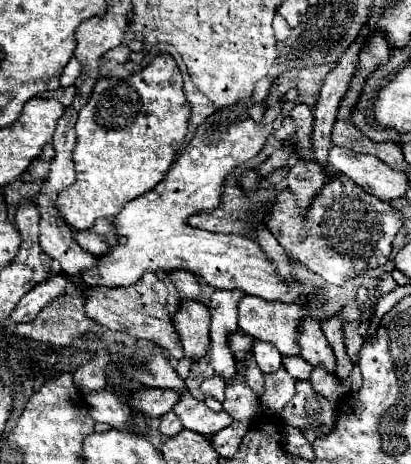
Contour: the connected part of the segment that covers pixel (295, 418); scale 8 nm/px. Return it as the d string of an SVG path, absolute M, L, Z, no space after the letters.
M297 382L297 392L291 398L291 402L283 408L281 418L301 430L315 430L317 438L323 438L325 432L321 430L323 424L335 424L337 410L327 402L327 398L321 398L309 382Z

